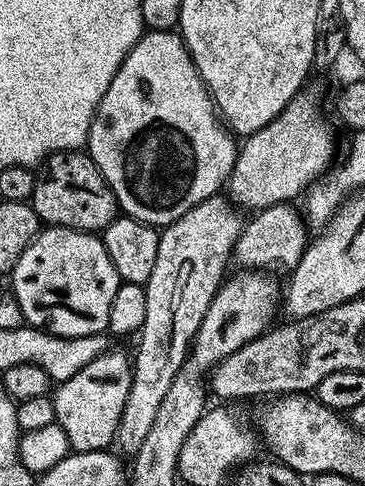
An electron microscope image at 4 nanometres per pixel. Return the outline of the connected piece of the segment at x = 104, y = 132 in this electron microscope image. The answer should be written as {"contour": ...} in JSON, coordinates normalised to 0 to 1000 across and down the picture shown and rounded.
{"contour":[[[405,62],[356,99],[312,165],[301,165],[301,181],[290,181],[290,198],[279,198],[247,255],[236,315],[279,354],[312,395],[321,426],[348,447],[447,469],[616,389],[649,307],[649,286],[614,257],[504,80],[466,62]]]}

